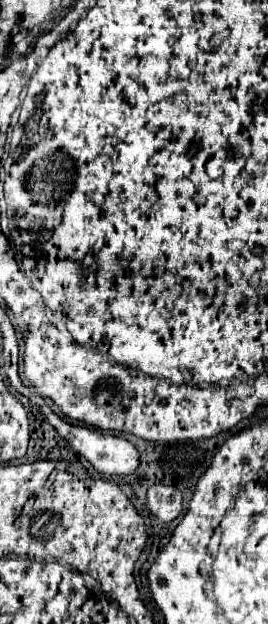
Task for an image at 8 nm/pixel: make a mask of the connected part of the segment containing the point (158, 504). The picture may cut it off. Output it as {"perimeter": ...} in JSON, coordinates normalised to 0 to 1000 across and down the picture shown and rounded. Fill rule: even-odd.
{"perimeter":[[[578,777],[549,790],[549,809],[601,835],[646,835],[683,822],[683,793],[653,780]]]}

